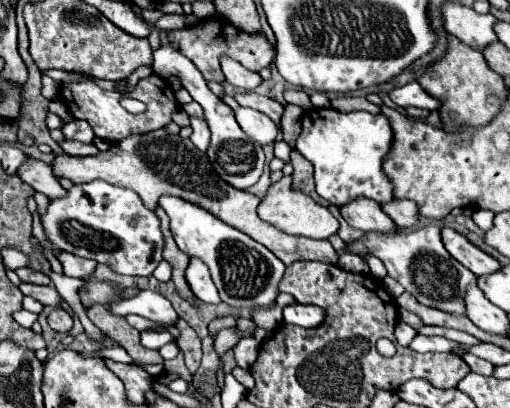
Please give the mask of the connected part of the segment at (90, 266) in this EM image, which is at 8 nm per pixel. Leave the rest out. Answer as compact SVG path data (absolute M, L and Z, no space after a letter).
M65 251L59 253L57 259L59 259L65 275L69 275L69 277L81 277L81 279L93 275L95 265L97 265L97 263L91 261L91 259L83 259L83 257L77 257L77 255L73 255L73 253L65 253Z

